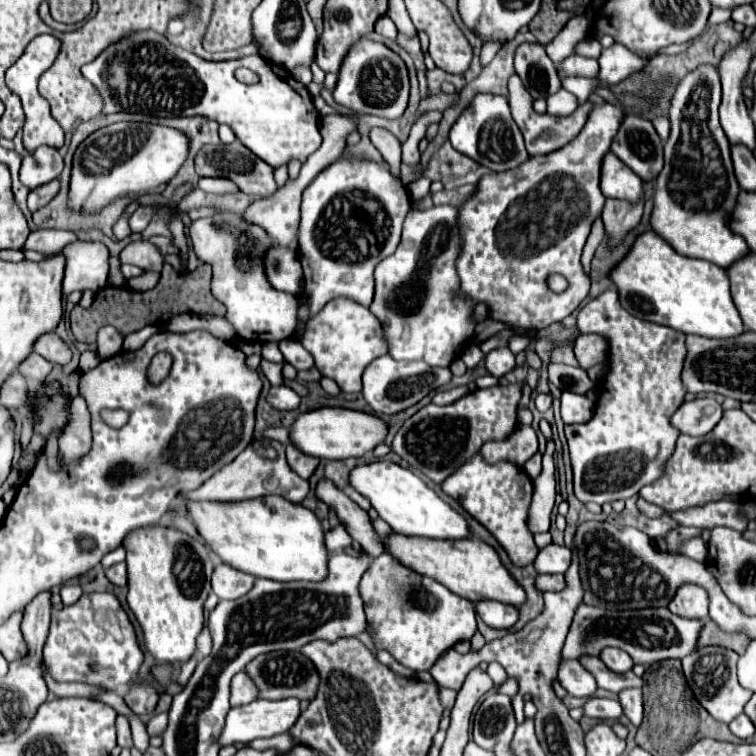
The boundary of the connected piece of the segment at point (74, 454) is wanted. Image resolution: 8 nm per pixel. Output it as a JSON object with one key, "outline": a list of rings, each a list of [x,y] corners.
{"outline":[[[78,394],[72,401],[72,411],[64,433],[60,435],[60,455],[68,463],[80,459],[86,451],[90,451],[92,433],[90,433],[90,413],[86,401]]]}

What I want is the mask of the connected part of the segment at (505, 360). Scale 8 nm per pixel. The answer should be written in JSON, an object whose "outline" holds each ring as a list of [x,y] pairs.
{"outline":[[[500,347],[500,349],[490,351],[486,355],[484,363],[486,363],[488,373],[492,373],[494,377],[502,377],[502,375],[506,375],[508,371],[514,369],[514,353],[506,347]]]}

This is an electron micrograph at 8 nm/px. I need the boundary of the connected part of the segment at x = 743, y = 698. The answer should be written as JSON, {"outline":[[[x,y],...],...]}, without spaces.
{"outline":[[[700,647],[698,651],[682,659],[684,675],[694,697],[714,719],[722,723],[730,723],[734,717],[738,717],[746,701],[752,697],[752,691],[746,691],[738,683],[736,661],[738,661],[738,653],[732,649],[724,649],[724,647]]]}

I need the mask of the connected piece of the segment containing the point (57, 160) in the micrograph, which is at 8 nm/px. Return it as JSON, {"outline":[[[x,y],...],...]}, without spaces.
{"outline":[[[48,145],[38,147],[30,157],[22,159],[20,181],[26,187],[34,189],[34,187],[54,181],[60,175],[62,167],[64,167],[64,161],[54,147],[48,147]]]}

